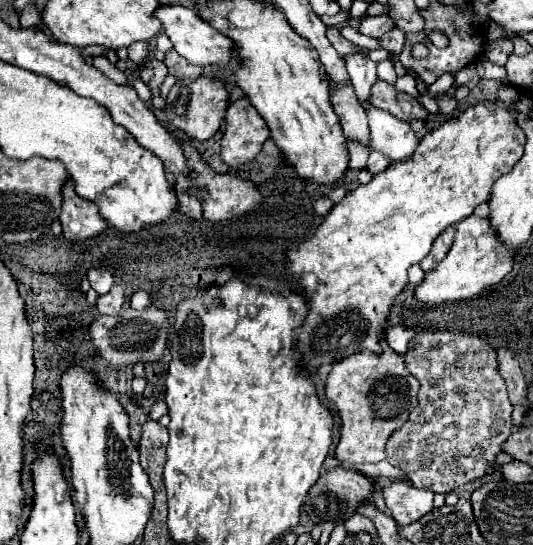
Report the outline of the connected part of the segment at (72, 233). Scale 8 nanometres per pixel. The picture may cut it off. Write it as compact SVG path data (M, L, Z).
M68 180L62 188L64 204L62 204L62 214L60 222L64 228L64 238L70 242L94 238L102 234L108 224L100 218L96 204L80 198L74 190L74 182Z

